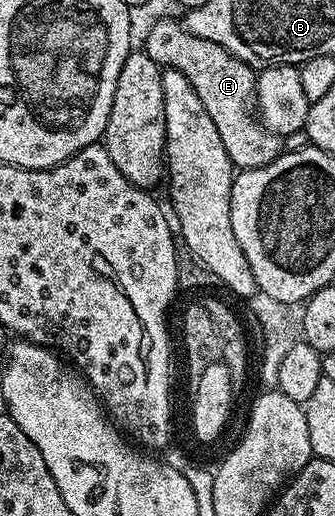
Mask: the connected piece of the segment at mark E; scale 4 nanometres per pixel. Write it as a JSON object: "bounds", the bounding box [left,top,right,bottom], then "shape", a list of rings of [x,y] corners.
{"bounds":[143,19,282,169],"shape":[[[180,19],[155,21],[145,36],[143,51],[157,64],[172,66],[187,74],[187,82],[195,86],[195,94],[199,94],[203,106],[207,106],[207,114],[211,114],[211,122],[215,122],[215,130],[219,130],[219,138],[223,138],[223,150],[227,150],[227,158],[231,158],[234,169],[262,168],[281,155],[282,137],[261,122],[257,110],[257,72],[251,65],[244,64],[242,60],[223,50],[223,46],[207,42],[207,38],[195,38],[195,34],[187,31]]]}

